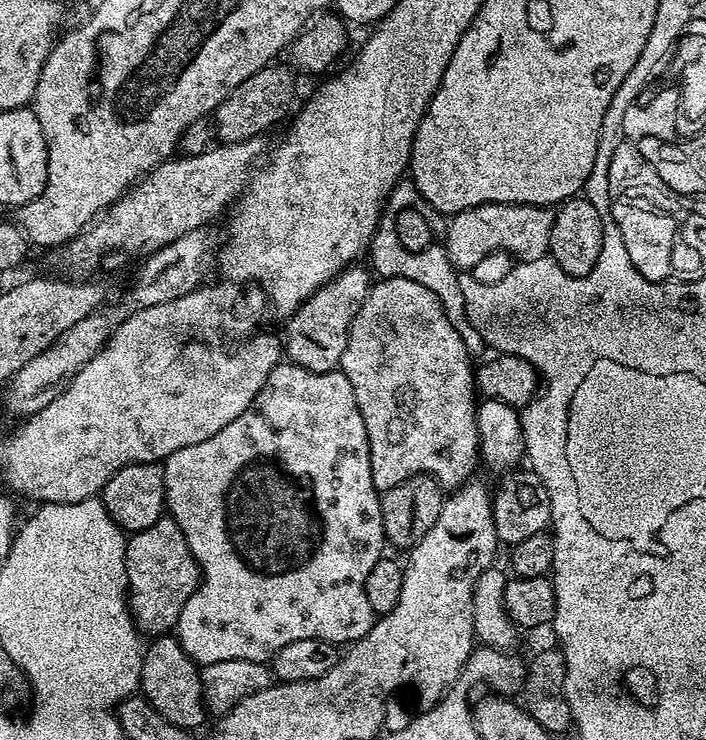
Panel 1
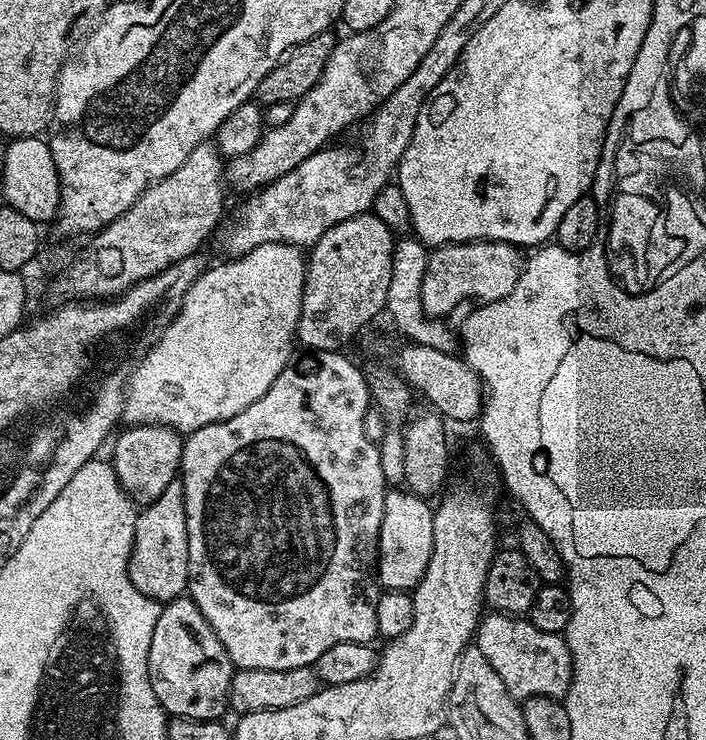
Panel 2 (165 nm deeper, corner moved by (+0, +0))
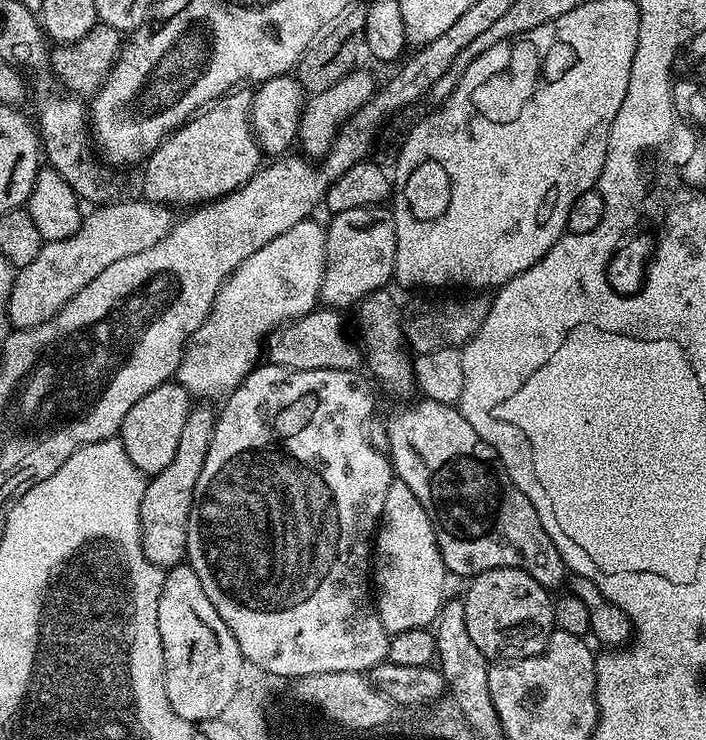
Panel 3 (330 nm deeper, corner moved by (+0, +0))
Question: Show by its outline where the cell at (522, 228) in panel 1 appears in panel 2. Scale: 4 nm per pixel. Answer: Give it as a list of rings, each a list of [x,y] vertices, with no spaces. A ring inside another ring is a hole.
[[[497,240],[448,244],[433,249],[427,260],[421,286],[421,303],[427,317],[444,318],[464,300],[479,303],[500,301],[510,294],[524,269],[523,251],[516,245]]]

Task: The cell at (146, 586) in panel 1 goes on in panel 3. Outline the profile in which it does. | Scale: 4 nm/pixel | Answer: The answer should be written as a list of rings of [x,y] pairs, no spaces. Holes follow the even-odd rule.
[[[193,407],[186,418],[186,426],[182,426],[182,435],[178,441],[178,450],[170,466],[162,470],[157,476],[151,477],[144,485],[142,502],[140,503],[140,537],[142,550],[154,566],[165,570],[185,563],[188,554],[188,519],[192,509],[192,495],[194,486],[198,486],[198,474],[202,474],[202,466],[206,466],[206,450],[210,450],[210,438],[214,434],[217,413],[208,408]]]

